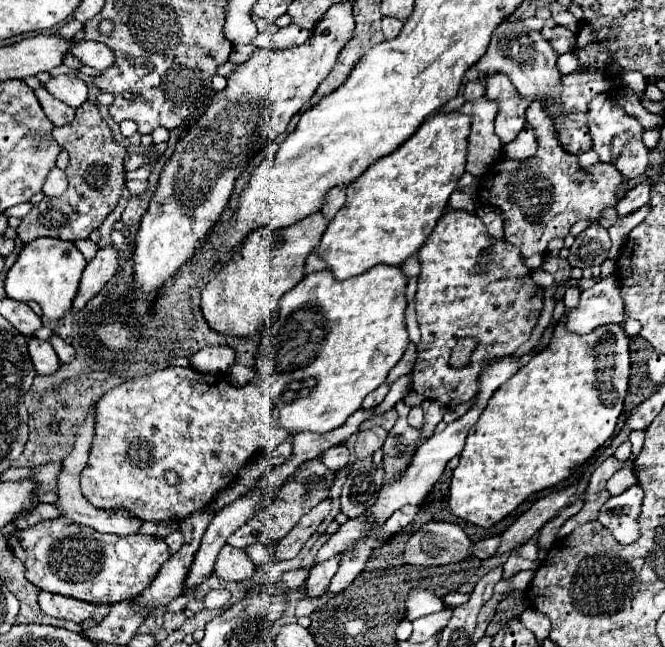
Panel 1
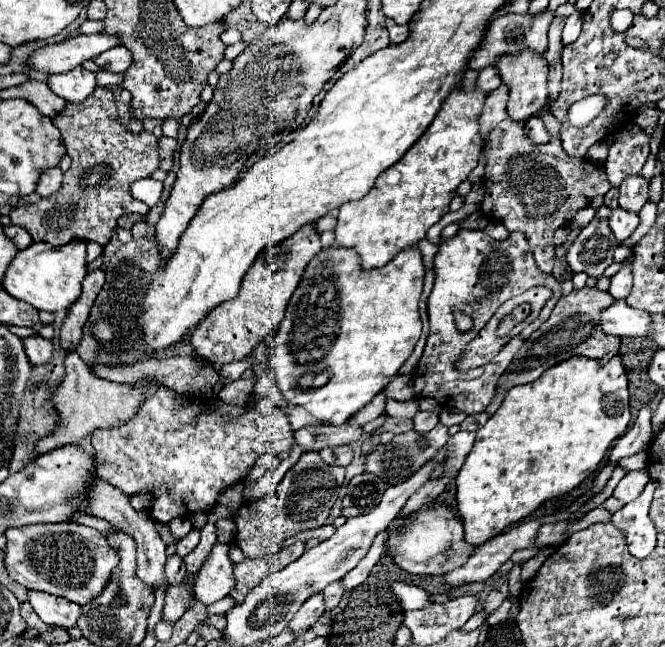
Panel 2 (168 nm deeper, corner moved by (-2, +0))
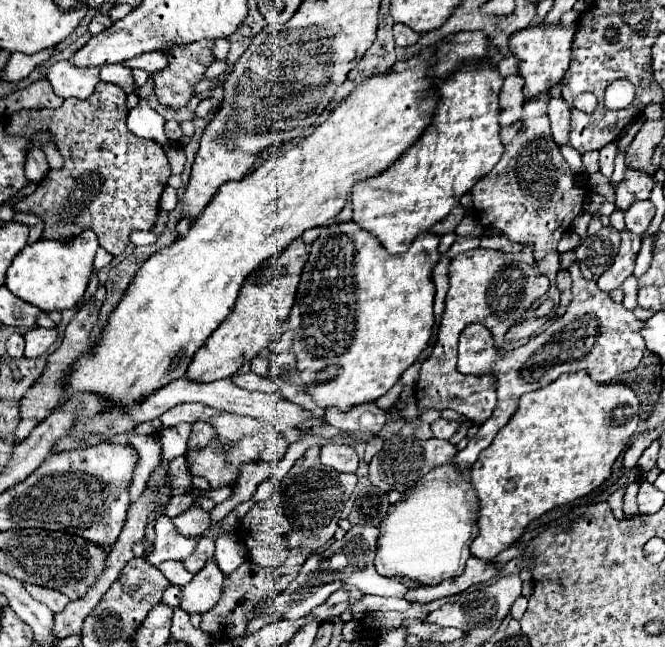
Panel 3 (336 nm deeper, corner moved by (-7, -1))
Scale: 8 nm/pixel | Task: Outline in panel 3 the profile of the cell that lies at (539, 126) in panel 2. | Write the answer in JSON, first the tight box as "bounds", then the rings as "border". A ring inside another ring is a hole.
{"bounds":[559,145,587,175],"border":[[[561,145],[559,149],[561,149],[561,155],[565,157],[565,161],[569,163],[569,167],[571,167],[577,175],[587,175],[585,169],[583,169],[583,165],[581,165],[581,155],[579,155],[571,145]]]}

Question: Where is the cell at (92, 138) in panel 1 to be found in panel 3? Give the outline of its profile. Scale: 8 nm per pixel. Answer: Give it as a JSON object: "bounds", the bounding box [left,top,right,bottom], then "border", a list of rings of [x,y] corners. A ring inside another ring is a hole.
{"bounds":[7,81,171,255],"border":[[[101,81],[99,87],[95,87],[95,93],[81,101],[81,99],[65,99],[65,103],[57,109],[33,109],[33,111],[19,111],[7,117],[7,133],[11,135],[35,135],[37,131],[51,131],[55,135],[55,143],[65,159],[65,167],[59,171],[51,171],[43,183],[37,185],[35,193],[15,203],[15,213],[27,211],[37,215],[39,219],[45,219],[43,239],[71,239],[85,229],[91,229],[99,245],[107,249],[111,255],[121,255],[123,249],[129,243],[129,233],[133,229],[145,229],[149,231],[155,223],[157,211],[159,211],[159,195],[167,185],[167,177],[171,175],[167,155],[163,147],[151,139],[137,137],[133,131],[127,129],[127,95],[119,85]]]}

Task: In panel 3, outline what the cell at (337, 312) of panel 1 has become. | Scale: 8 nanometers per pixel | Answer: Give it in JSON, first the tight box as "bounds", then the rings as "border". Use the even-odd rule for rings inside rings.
{"bounds":[289,221,439,411],"border":[[[353,221],[333,223],[325,231],[331,233],[321,235],[311,245],[309,261],[303,267],[297,299],[289,315],[289,329],[295,333],[291,351],[297,359],[299,379],[311,399],[323,409],[337,407],[349,411],[351,407],[377,401],[385,395],[429,345],[431,327],[435,323],[433,267],[439,261],[439,237],[425,233],[417,237],[403,255],[393,257],[383,251],[375,237],[367,235],[367,231]]]}

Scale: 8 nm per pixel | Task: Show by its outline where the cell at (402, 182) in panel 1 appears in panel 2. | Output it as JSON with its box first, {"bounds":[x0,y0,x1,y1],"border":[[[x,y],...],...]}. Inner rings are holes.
{"bounds":[336,90,486,270],"border":[[[454,90],[442,104],[440,112],[436,114],[434,122],[428,126],[428,130],[418,138],[418,142],[404,154],[402,160],[398,160],[394,166],[384,170],[376,186],[360,200],[346,202],[338,212],[338,224],[336,224],[336,242],[342,246],[354,248],[360,258],[362,266],[366,270],[386,266],[400,250],[406,246],[418,244],[430,226],[434,226],[446,212],[450,212],[450,202],[456,196],[456,188],[468,178],[468,174],[476,168],[484,140],[478,126],[478,116],[482,112],[486,100],[484,90]]]}

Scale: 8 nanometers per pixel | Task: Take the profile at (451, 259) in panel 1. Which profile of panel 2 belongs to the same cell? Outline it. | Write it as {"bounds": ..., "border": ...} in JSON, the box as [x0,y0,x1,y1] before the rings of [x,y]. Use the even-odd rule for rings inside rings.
{"bounds":[414,230,563,414],"border":[[[462,230],[452,240],[440,246],[434,258],[436,282],[434,290],[428,298],[428,316],[430,316],[430,336],[420,358],[418,368],[414,370],[414,394],[416,398],[434,398],[444,408],[458,408],[466,414],[484,412],[490,404],[498,378],[506,372],[508,364],[514,360],[514,354],[520,350],[522,344],[530,338],[532,332],[537,330],[552,313],[558,300],[563,296],[560,282],[552,273],[543,273],[534,266],[532,250],[526,242],[522,232],[512,232],[508,240],[494,240],[482,230]],[[534,286],[545,286],[553,292],[546,302],[538,318],[526,326],[520,334],[510,340],[506,348],[486,366],[474,372],[456,372],[454,364],[464,354],[466,346],[474,336],[488,324],[494,312],[512,296],[518,296]],[[462,310],[474,318],[474,328],[466,334],[458,332],[452,320],[452,312]]]}

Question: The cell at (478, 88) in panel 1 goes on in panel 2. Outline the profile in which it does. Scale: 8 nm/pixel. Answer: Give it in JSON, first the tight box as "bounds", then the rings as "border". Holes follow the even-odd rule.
{"bounds":[476,66,502,92],"border":[[[490,66],[490,68],[486,68],[484,72],[480,72],[478,82],[476,82],[476,88],[490,92],[490,90],[498,88],[500,84],[502,84],[502,78],[500,78],[500,74],[498,74],[496,66]]]}

